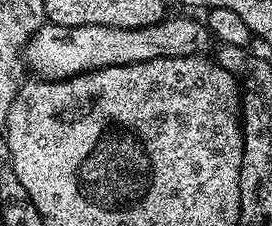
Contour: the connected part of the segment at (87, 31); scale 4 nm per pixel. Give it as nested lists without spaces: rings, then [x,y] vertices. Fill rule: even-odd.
[[[171,19],[141,29],[117,29],[105,25],[66,27],[44,22],[23,51],[26,66],[47,81],[71,81],[92,71],[108,67],[127,67],[131,63],[147,63],[150,59],[180,59],[190,55],[206,56],[213,47],[213,36],[206,22],[195,19]]]

